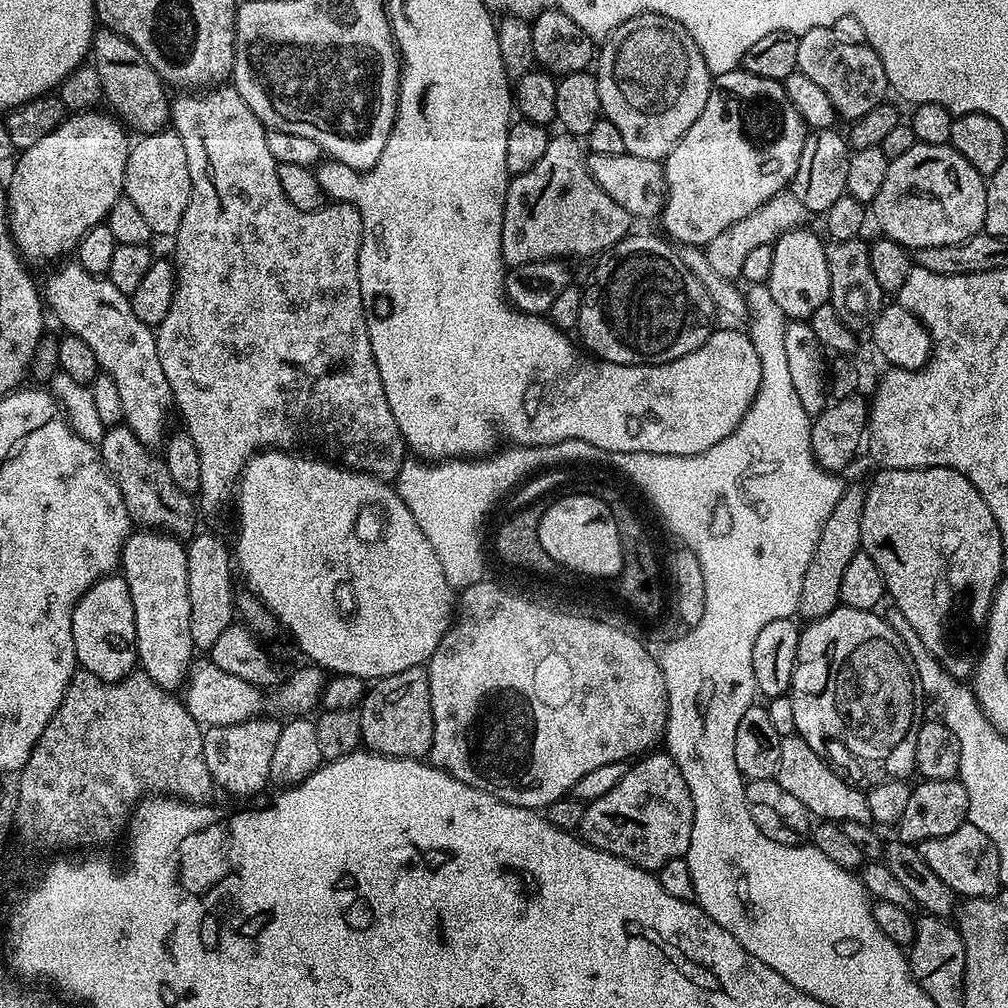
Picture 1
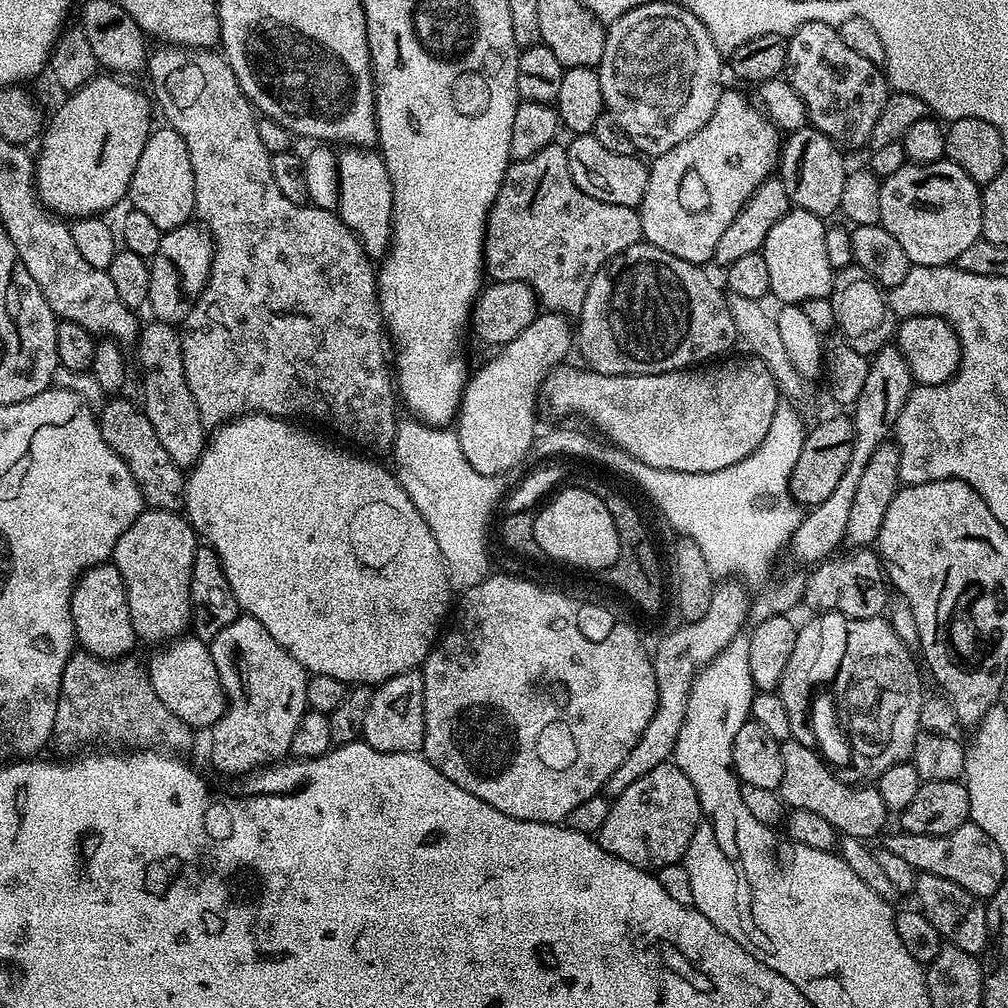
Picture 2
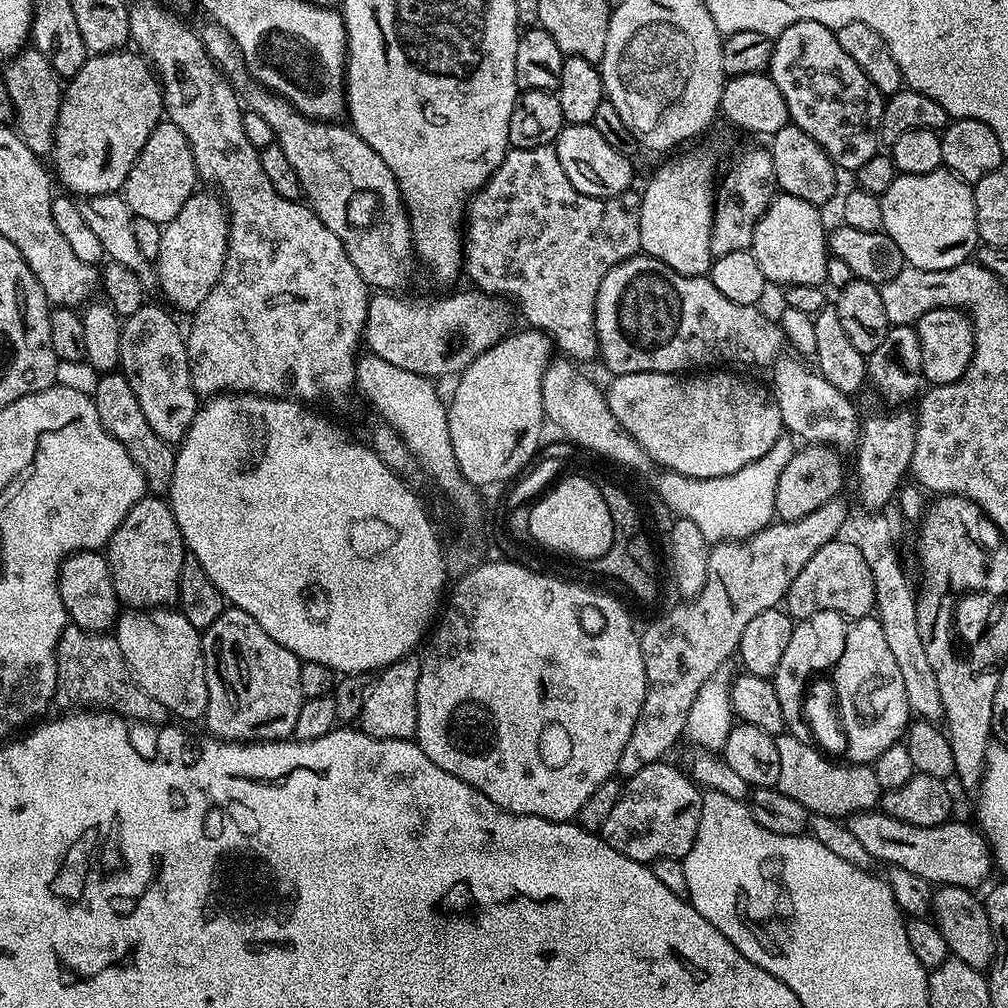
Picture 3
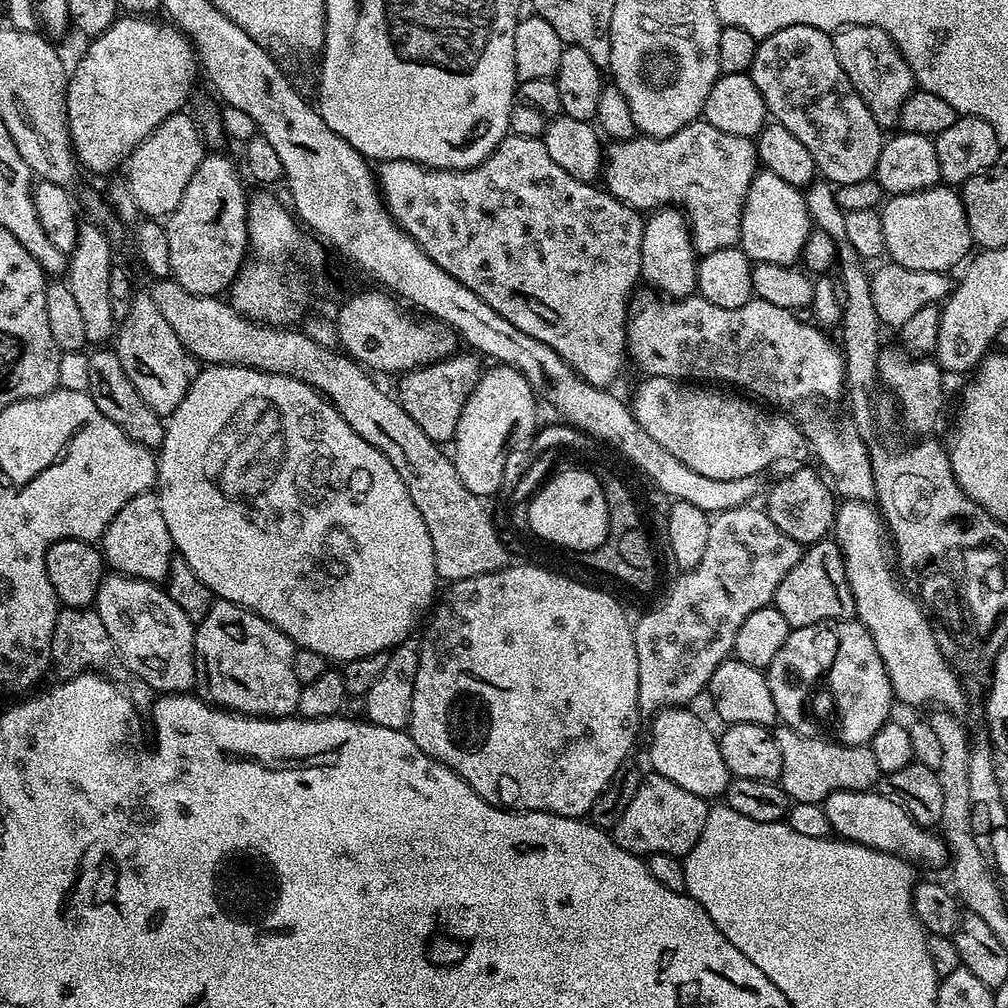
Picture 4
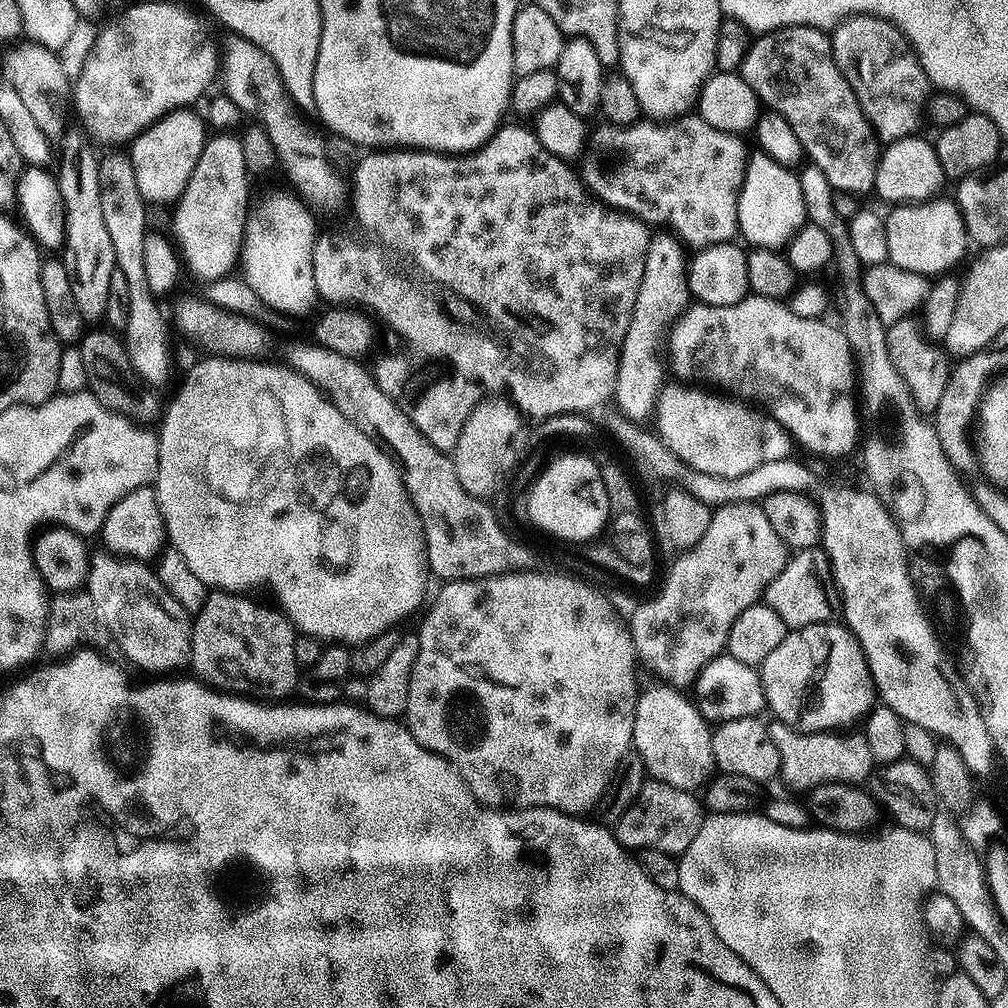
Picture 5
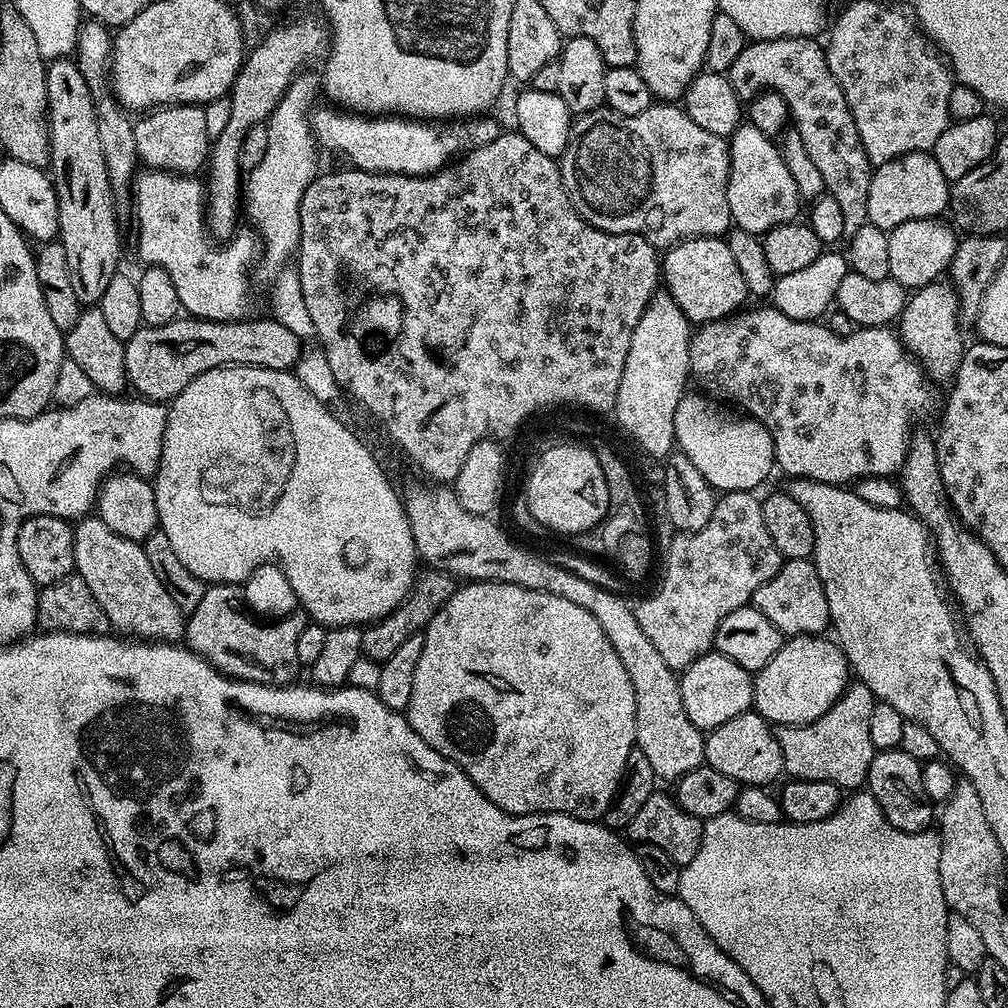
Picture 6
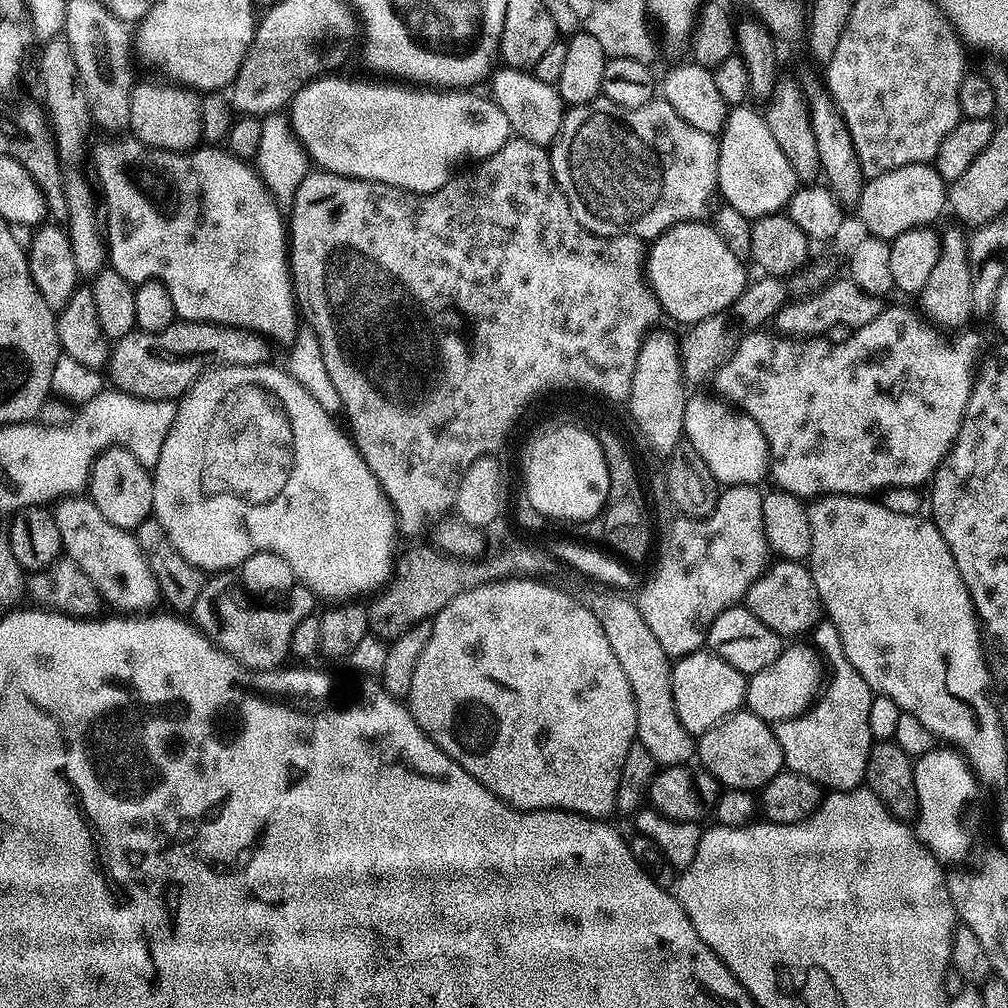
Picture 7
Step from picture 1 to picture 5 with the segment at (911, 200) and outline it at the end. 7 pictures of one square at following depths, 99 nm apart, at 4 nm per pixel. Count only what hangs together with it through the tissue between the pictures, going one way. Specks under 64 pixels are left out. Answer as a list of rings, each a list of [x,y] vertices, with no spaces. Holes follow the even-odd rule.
[[[933,198],[919,204],[906,204],[891,209],[887,213],[886,246],[888,258],[893,266],[907,272],[916,272],[919,276],[936,278],[952,270],[952,267],[970,248],[968,231],[962,222],[960,207],[955,199],[940,200]]]

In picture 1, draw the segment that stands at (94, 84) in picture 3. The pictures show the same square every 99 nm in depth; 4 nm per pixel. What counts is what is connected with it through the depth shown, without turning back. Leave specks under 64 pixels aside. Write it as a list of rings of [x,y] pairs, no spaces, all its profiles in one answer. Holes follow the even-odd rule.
[[[101,110],[77,111],[69,115],[46,138],[23,149],[15,161],[16,169],[8,180],[8,226],[17,249],[29,261],[52,260],[73,251],[94,226],[105,223],[108,212],[124,196],[124,178],[128,174],[129,133],[115,115]]]

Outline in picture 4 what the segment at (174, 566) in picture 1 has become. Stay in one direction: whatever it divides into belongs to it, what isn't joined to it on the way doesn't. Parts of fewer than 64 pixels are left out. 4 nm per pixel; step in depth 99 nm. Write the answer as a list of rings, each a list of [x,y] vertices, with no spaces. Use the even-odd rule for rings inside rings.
[[[155,491],[143,492],[130,498],[130,502],[126,502],[122,510],[118,510],[118,514],[104,531],[102,555],[113,573],[133,576],[139,580],[167,581],[174,549],[170,530],[166,527],[166,518],[162,518],[160,498]]]

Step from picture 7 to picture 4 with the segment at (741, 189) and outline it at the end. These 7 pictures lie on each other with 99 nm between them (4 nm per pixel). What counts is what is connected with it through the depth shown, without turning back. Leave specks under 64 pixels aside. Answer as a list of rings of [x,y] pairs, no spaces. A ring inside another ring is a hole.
[[[767,170],[757,171],[746,194],[738,245],[749,260],[758,264],[774,262],[795,265],[803,257],[806,238],[813,230],[812,219],[806,210],[804,192],[790,186],[790,182],[783,178],[778,178],[778,174]]]

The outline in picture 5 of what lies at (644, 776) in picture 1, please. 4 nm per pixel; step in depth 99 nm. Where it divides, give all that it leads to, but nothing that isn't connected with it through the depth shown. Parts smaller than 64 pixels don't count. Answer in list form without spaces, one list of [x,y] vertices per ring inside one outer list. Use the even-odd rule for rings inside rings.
[[[649,779],[636,801],[624,811],[620,820],[615,821],[616,841],[629,850],[662,850],[678,858],[694,842],[706,815],[701,801],[694,797],[692,792],[666,786],[666,782],[661,780]]]

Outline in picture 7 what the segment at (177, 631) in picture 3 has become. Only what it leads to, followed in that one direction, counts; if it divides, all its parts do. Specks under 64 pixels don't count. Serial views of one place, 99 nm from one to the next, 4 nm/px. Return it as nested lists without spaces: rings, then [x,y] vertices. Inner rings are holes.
[[[84,494],[61,497],[53,505],[52,518],[65,555],[89,575],[99,589],[101,599],[114,607],[111,609],[128,614],[155,609],[152,607],[156,600],[158,604],[161,599],[158,582],[131,531],[108,522],[91,497]]]

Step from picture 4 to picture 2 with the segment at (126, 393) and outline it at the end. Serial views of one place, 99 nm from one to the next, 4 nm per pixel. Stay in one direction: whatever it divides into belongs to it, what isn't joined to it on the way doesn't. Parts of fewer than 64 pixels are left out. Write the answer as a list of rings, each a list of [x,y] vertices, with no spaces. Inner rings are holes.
[[[124,398],[109,399],[99,409],[102,438],[106,438],[106,446],[117,452],[126,462],[130,474],[134,474],[134,482],[144,496],[145,505],[175,512],[184,502],[185,473],[170,458],[170,454],[166,454],[162,442],[158,442],[158,434],[154,434],[154,426],[150,426],[150,418],[146,418],[143,407],[120,399]]]

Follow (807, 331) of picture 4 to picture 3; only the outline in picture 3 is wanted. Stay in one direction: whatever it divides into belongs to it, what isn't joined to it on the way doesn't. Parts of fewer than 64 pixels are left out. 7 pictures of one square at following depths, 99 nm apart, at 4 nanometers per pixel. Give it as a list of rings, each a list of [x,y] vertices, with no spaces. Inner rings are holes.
[[[637,254],[609,270],[598,286],[598,294],[596,295],[596,342],[598,345],[598,356],[601,361],[604,359],[604,364],[609,368],[609,373],[612,376],[625,376],[635,372],[688,374],[693,370],[707,369],[709,366],[732,366],[728,364],[757,364],[758,367],[768,370],[771,369],[777,360],[781,359],[783,352],[780,351],[786,348],[786,341],[784,331],[780,328],[779,323],[773,317],[771,320],[770,317],[763,316],[759,312],[760,310],[756,306],[747,308],[746,306],[738,306],[734,302],[730,302],[730,298],[718,294],[718,286],[714,286],[714,282],[708,276],[683,276],[670,266],[662,264],[658,258]]]

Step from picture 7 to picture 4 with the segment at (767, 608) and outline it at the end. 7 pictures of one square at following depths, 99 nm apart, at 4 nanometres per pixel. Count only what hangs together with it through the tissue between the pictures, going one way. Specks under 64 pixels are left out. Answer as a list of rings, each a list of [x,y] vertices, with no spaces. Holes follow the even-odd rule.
[[[825,538],[817,544],[807,545],[800,553],[800,561],[778,582],[776,599],[774,606],[782,618],[786,618],[789,629],[805,628],[815,624],[826,624],[833,620],[851,620],[856,615],[854,606],[854,594],[850,590],[850,582],[846,578],[846,566],[844,565],[844,555],[839,546],[836,545],[835,539]]]

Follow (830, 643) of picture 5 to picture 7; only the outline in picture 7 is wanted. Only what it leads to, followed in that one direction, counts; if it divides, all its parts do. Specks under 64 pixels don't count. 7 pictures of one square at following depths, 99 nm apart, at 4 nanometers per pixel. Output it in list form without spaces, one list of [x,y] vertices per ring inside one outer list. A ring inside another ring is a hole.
[[[785,647],[779,658],[766,666],[766,670],[758,670],[747,677],[748,688],[744,691],[747,711],[763,720],[775,722],[801,716],[812,707],[822,688],[822,657],[815,649],[808,648]]]

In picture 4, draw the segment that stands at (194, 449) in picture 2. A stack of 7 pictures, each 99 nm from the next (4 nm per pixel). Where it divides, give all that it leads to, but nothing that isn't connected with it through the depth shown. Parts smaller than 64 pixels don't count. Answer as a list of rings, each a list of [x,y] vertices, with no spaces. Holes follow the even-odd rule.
[[[148,294],[133,295],[130,314],[119,321],[114,336],[114,350],[122,362],[122,370],[126,370],[130,382],[134,382],[134,390],[142,394],[142,402],[146,402],[150,410],[154,410],[161,418],[167,418],[174,410],[178,410],[178,402],[186,398],[190,383],[190,355]]]

